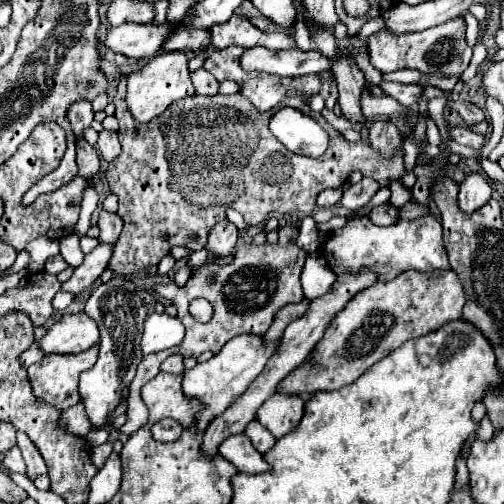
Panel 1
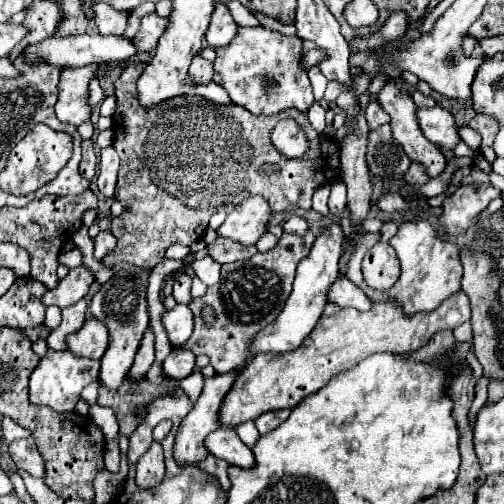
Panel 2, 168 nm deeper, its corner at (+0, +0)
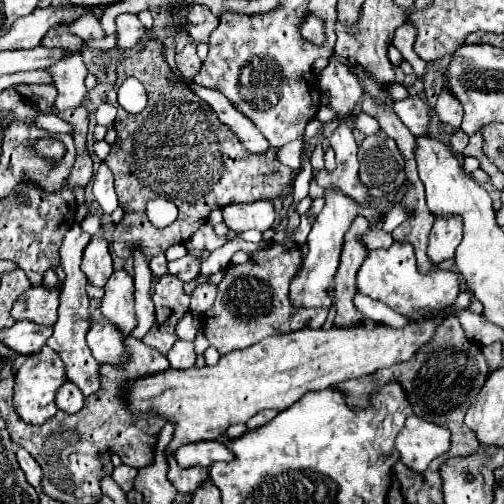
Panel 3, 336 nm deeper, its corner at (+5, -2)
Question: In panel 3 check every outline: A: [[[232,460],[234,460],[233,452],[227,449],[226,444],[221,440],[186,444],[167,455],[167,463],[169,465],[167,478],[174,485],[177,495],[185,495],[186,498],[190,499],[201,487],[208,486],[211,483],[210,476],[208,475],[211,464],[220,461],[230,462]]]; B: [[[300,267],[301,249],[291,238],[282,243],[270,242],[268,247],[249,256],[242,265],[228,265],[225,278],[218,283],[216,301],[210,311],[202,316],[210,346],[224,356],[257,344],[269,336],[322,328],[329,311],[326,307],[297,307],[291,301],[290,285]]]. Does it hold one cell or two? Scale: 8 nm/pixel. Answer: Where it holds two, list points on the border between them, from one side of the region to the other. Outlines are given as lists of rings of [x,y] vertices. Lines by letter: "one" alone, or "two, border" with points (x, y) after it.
A: two, border (173, 453), (174, 461), (180, 467), (199, 466), (208, 469)
B: one

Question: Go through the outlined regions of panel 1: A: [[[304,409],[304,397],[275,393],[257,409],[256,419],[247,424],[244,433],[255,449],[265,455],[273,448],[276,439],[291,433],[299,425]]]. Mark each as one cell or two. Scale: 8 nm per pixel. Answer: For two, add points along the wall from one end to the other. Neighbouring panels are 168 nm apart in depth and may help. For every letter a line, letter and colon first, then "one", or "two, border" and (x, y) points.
A: two, border (256, 418), (266, 429), (276, 438)

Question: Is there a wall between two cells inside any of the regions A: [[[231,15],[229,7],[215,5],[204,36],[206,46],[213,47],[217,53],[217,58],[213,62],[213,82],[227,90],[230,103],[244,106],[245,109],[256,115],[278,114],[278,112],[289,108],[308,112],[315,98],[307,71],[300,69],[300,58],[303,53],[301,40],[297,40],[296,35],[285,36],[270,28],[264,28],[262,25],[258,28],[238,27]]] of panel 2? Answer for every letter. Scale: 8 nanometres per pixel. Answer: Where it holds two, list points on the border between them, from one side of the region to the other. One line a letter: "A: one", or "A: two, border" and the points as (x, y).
A: two, border (238, 27), (236, 34), (226, 45), (215, 49)

